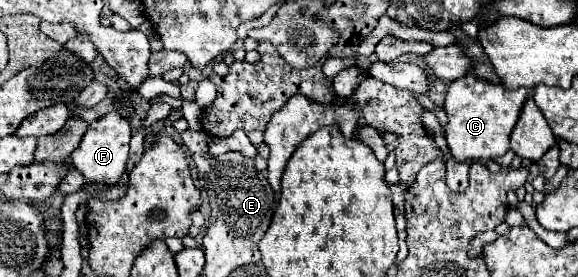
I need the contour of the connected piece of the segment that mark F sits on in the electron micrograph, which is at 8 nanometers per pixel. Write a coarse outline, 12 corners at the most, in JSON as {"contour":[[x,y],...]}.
{"contour":[[94,120],[70,156],[86,182],[114,184],[126,170],[128,120]]}

